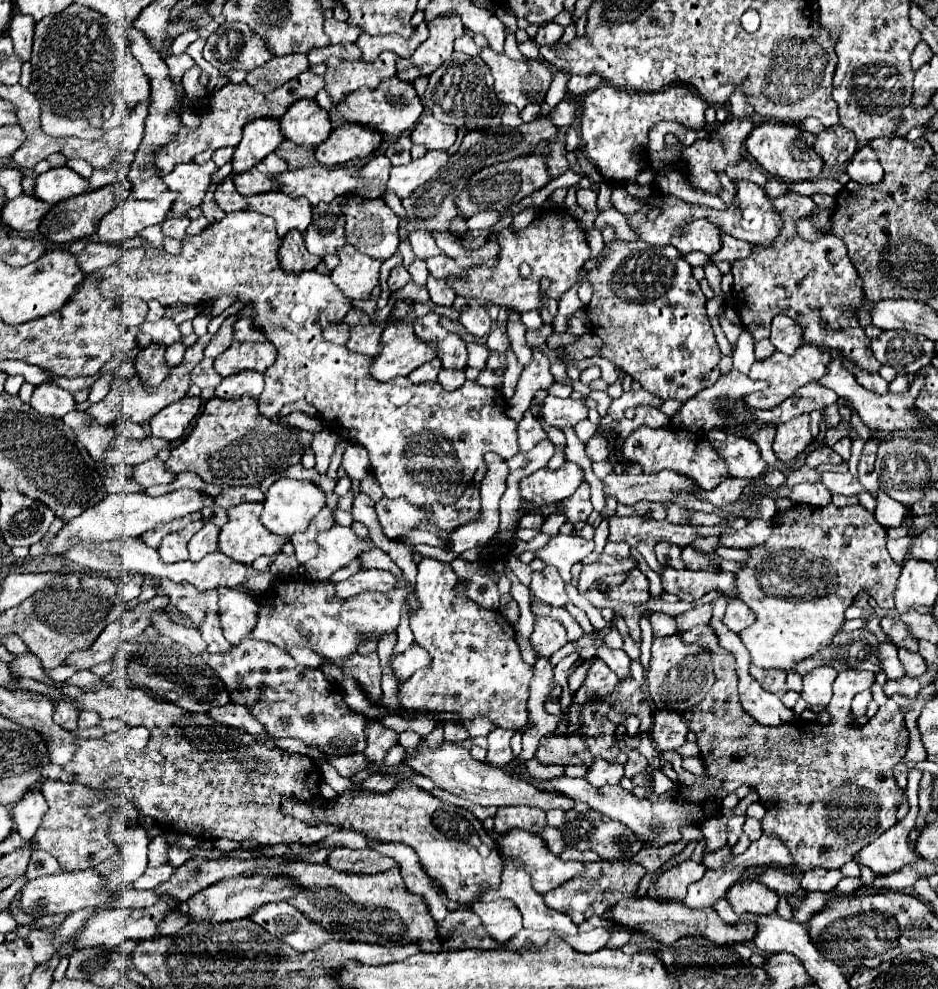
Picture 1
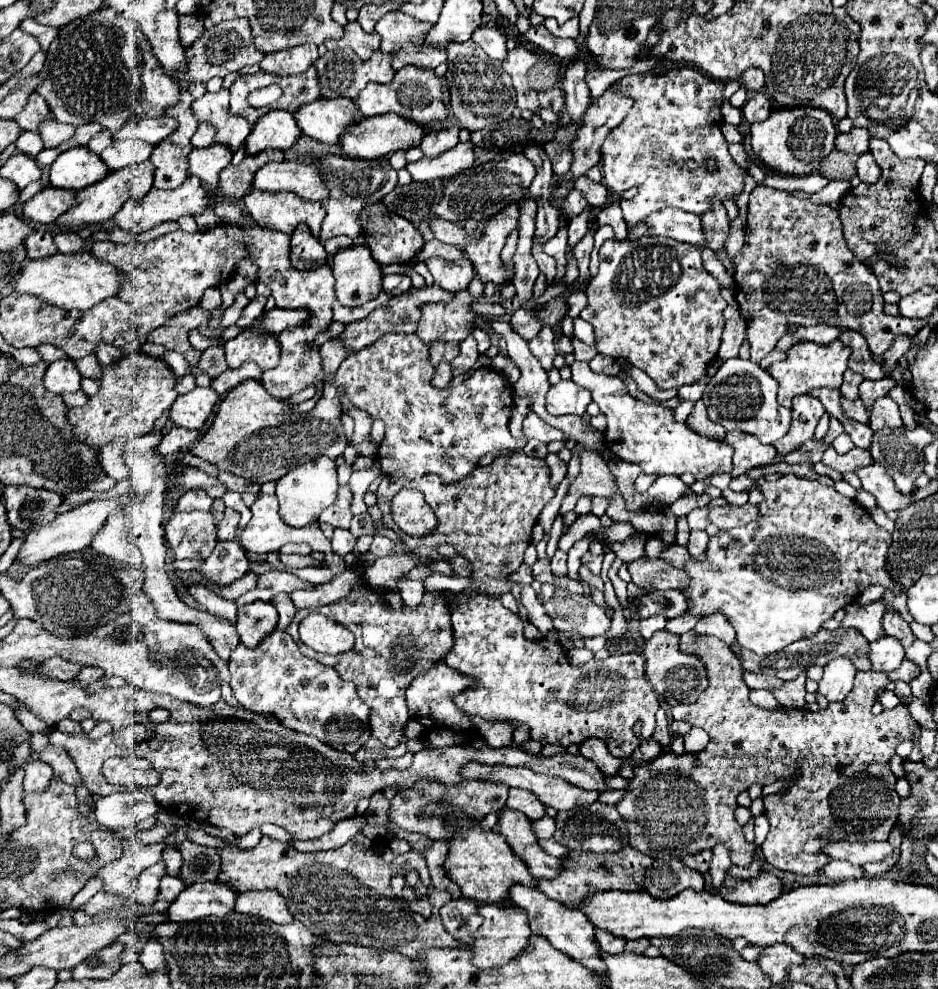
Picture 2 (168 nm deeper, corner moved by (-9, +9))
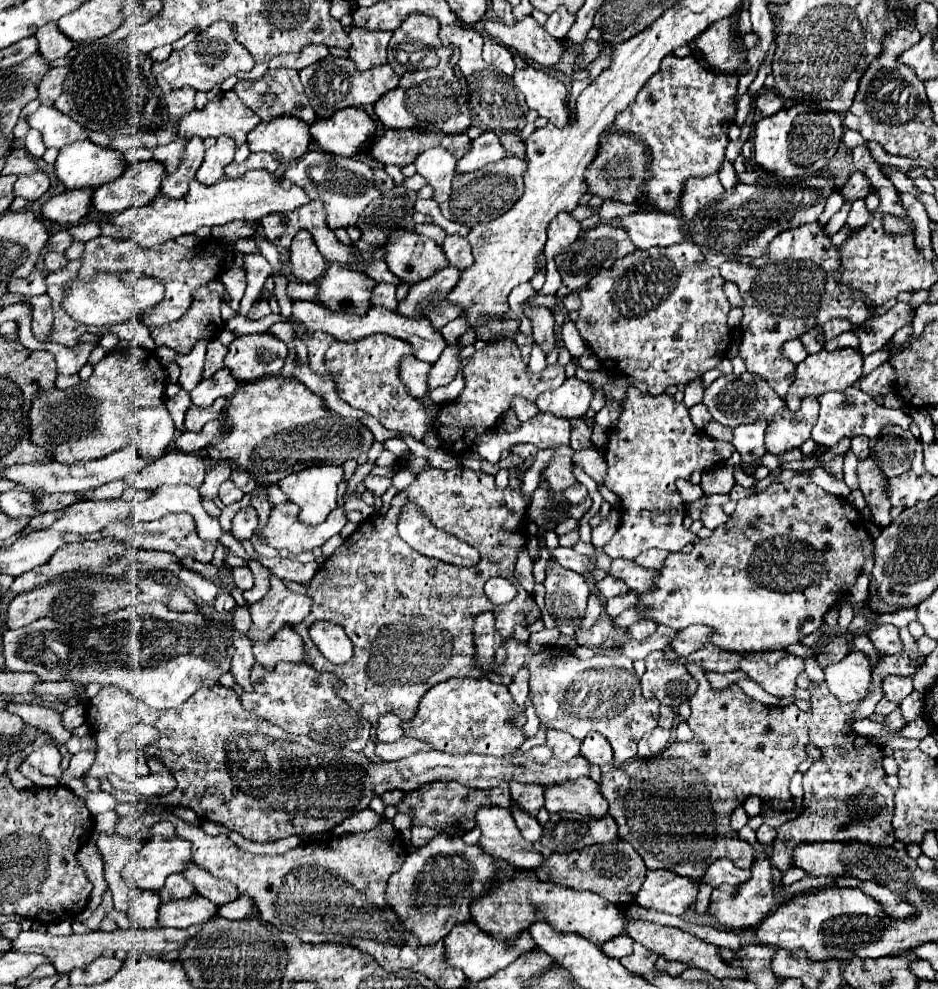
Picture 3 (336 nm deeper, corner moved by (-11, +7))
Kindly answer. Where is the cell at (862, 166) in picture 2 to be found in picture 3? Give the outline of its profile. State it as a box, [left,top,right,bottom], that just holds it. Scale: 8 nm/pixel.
[840,172,872,200]

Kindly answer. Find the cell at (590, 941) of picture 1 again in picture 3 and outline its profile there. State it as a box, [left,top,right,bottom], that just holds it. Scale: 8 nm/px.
[602,934,632,960]

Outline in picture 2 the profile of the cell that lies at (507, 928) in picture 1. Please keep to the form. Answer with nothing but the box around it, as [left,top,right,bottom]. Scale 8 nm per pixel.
[466,904,530,968]

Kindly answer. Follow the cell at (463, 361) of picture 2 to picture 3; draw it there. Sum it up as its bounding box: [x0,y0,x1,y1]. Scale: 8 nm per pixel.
[428,344,462,390]

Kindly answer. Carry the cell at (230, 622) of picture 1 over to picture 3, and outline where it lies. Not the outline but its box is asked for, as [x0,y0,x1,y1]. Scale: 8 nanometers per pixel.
[252,624,304,668]

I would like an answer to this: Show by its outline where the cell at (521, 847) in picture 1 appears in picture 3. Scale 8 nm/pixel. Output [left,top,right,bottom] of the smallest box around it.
[476,808,544,870]

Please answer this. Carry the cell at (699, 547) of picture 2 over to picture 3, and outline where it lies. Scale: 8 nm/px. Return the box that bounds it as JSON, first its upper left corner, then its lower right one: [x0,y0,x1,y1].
[604,386,734,560]

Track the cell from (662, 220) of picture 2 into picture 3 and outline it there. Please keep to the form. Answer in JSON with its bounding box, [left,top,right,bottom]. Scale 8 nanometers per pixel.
[616,212,688,250]

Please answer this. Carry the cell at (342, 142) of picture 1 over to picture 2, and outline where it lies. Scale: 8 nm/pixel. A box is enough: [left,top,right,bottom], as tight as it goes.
[340,114,430,160]

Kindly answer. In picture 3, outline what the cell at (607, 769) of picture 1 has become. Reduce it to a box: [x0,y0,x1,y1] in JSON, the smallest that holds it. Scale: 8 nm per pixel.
[580,732,612,766]

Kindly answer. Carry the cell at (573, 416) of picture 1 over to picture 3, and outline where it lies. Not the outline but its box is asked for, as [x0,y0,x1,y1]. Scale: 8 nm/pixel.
[536,378,592,418]

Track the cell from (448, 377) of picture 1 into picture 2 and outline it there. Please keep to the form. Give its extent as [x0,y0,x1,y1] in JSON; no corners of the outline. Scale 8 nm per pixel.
[430,362,452,388]

